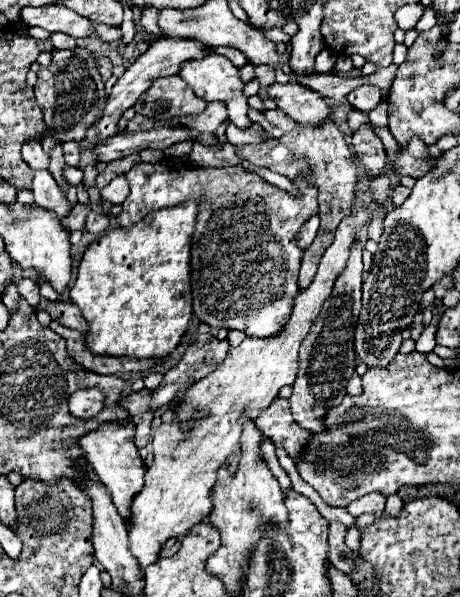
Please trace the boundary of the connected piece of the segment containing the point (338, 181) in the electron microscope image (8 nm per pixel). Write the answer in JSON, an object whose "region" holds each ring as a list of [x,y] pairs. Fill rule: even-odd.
{"region":[[[330,120],[320,128],[306,128],[306,126],[296,126],[288,136],[282,136],[280,140],[268,140],[262,142],[260,146],[254,144],[246,144],[242,146],[242,152],[236,152],[238,156],[250,160],[256,166],[266,166],[286,178],[296,178],[300,172],[304,174],[304,168],[308,168],[308,182],[318,188],[318,216],[320,216],[320,230],[312,242],[312,246],[304,252],[302,258],[302,268],[300,268],[300,278],[298,278],[298,286],[300,290],[306,290],[308,284],[312,282],[318,262],[324,254],[324,250],[334,242],[334,232],[338,228],[338,224],[342,222],[342,218],[350,216],[354,200],[356,200],[356,184],[358,184],[358,168],[354,164],[354,156],[348,150],[348,144],[344,142],[344,136],[340,134],[338,126]],[[276,146],[276,162],[272,160],[272,148]]]}

